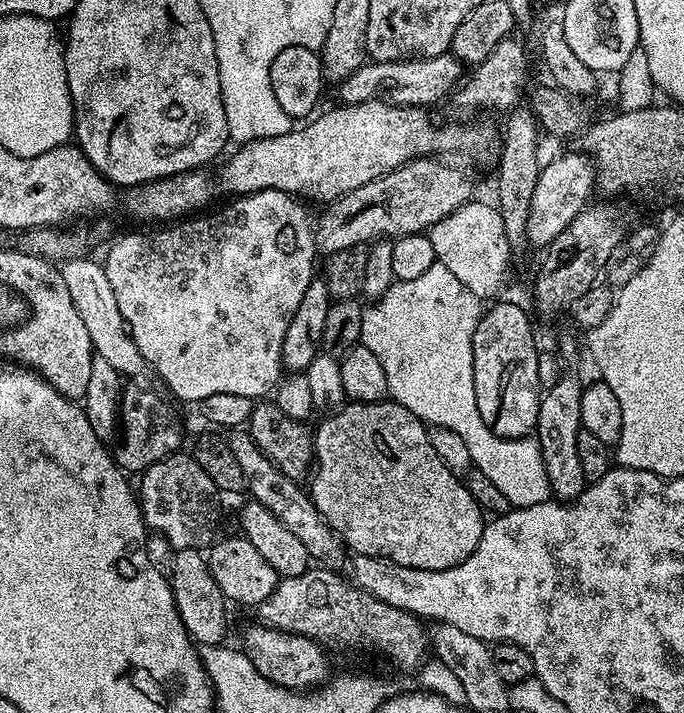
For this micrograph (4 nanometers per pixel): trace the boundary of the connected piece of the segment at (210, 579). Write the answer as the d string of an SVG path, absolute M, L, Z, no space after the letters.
M182 548L171 557L171 566L172 597L188 635L196 642L223 645L224 635L228 632L230 604L224 599L222 590L218 590L218 582L214 582L214 574L210 574L207 555L198 548Z

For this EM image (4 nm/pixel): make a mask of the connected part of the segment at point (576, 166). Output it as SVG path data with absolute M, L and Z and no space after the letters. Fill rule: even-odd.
M583 151L568 152L557 160L543 165L538 174L538 182L534 186L534 198L530 198L530 218L526 222L527 243L547 246L552 243L566 226L588 207L592 197L592 188L597 187L598 173L595 163ZM588 159L588 160L587 160Z

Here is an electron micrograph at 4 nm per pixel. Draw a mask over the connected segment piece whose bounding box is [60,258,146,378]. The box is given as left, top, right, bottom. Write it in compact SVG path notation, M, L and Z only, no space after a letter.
M92 259L66 260L63 261L60 268L62 278L66 282L66 290L70 290L70 298L74 301L74 310L78 310L78 318L82 318L83 324L86 325L86 331L90 333L93 353L106 358L106 362L110 362L110 366L114 366L114 370L118 370L121 377L140 376L143 372L146 372L146 363L142 356L142 350L138 350L138 346L122 318L122 310L118 310L118 301L115 300L114 290L110 287L110 278L106 278L104 273L103 263L99 259Z

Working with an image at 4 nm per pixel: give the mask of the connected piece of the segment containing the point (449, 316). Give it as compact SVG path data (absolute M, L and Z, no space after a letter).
M437 262L430 266L430 270L426 270L426 274L422 274L418 278L396 280L388 287L386 294L371 305L372 309L369 307L365 311L362 330L360 331L360 343L367 346L370 350L374 350L374 355L378 357L378 362L382 362L382 370L386 370L388 396L395 403L401 404L406 410L410 410L418 419L423 420L425 425L454 430L458 433L462 438L462 442L466 442L466 450L470 450L473 468L477 468L483 474L486 474L486 477L490 478L491 482L502 490L502 494L509 499L512 508L538 506L552 496L550 478L546 478L546 462L542 462L540 444L532 436L523 436L513 440L502 438L498 434L494 434L494 430L490 430L490 426L486 426L486 422L482 422L482 414L478 414L478 398L474 394L474 350L472 349L472 339L474 338L474 330L478 326L482 315L480 304L482 304L481 297L470 294L470 290L466 290L466 286L462 286L462 282L458 282L458 278L454 278L454 274L450 274L450 270L446 270L446 266L442 266Z

